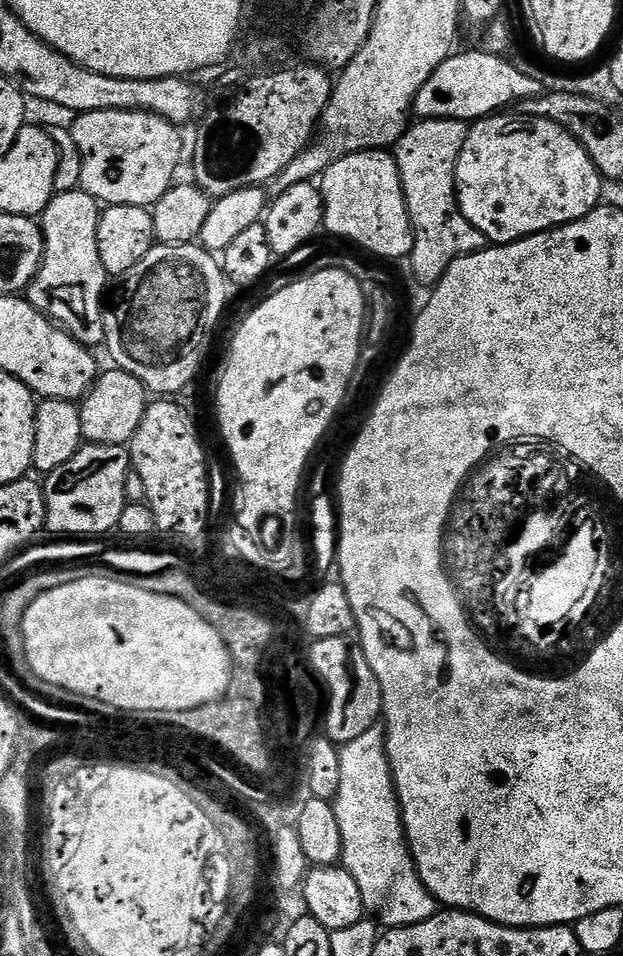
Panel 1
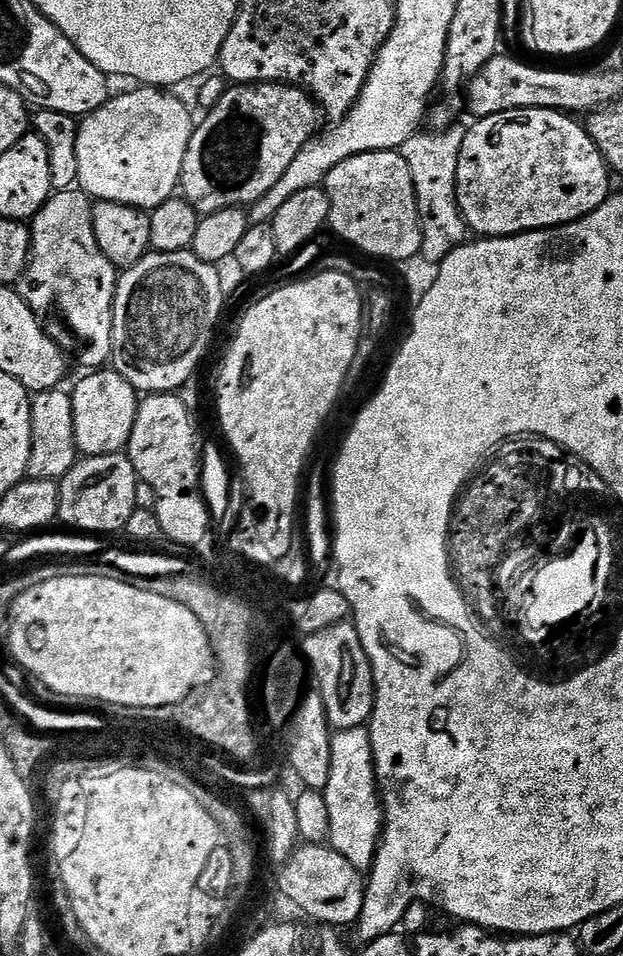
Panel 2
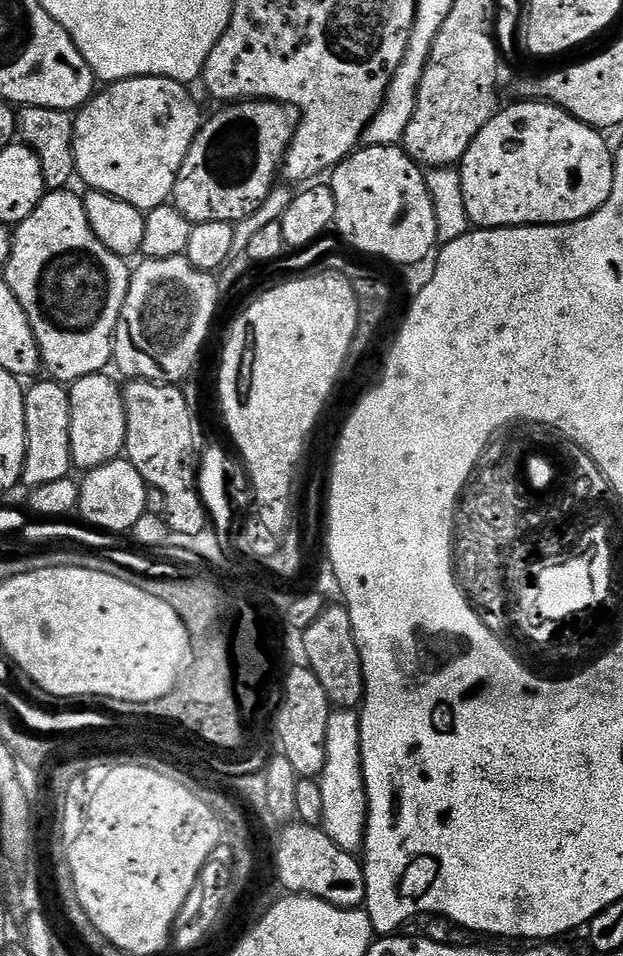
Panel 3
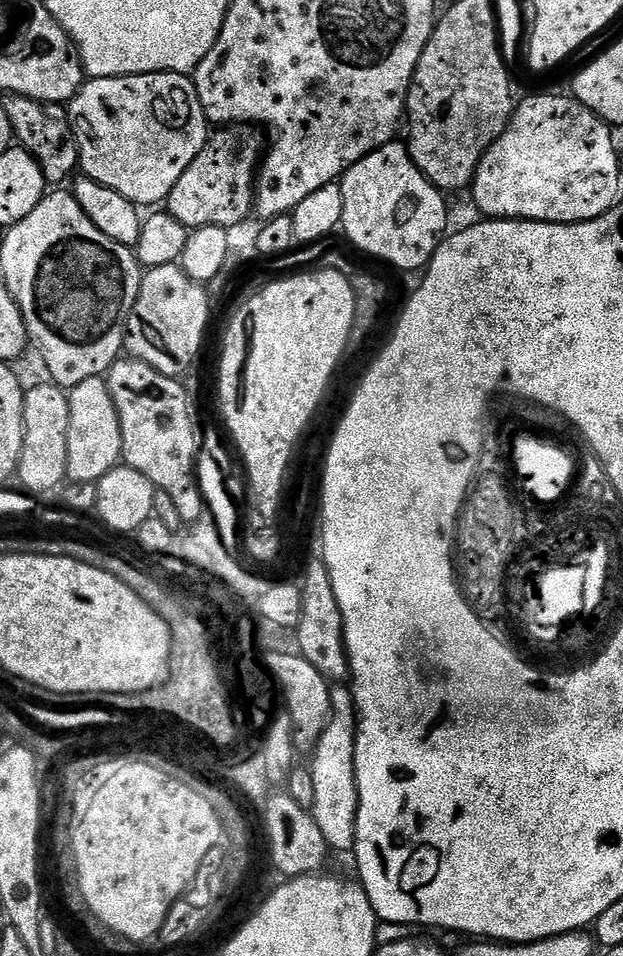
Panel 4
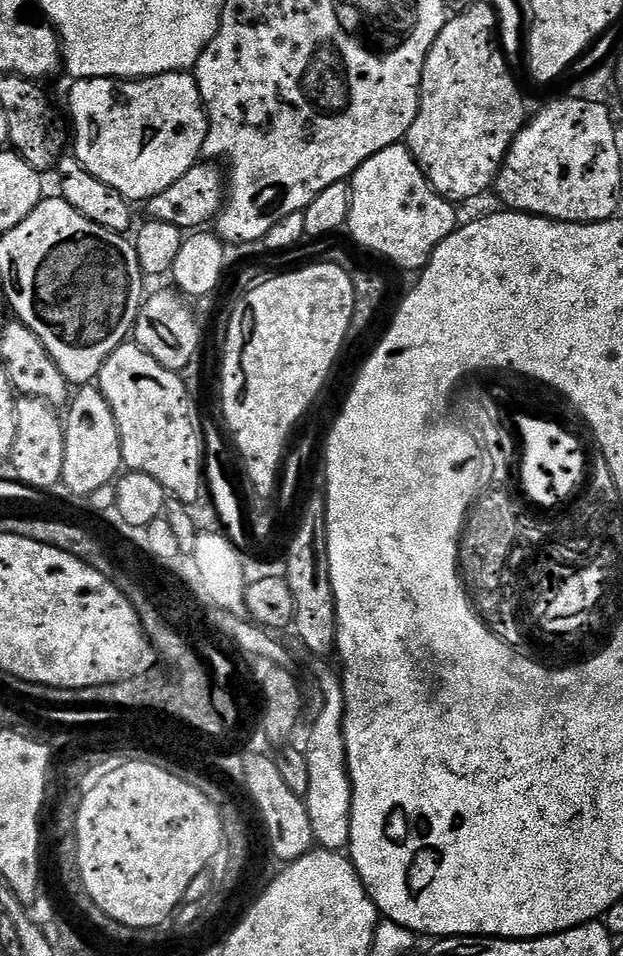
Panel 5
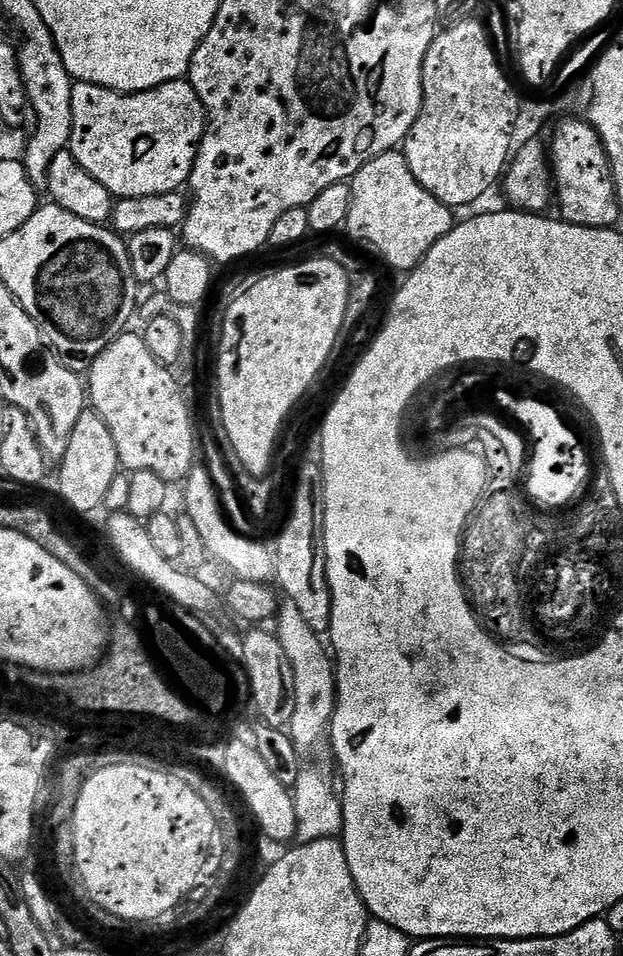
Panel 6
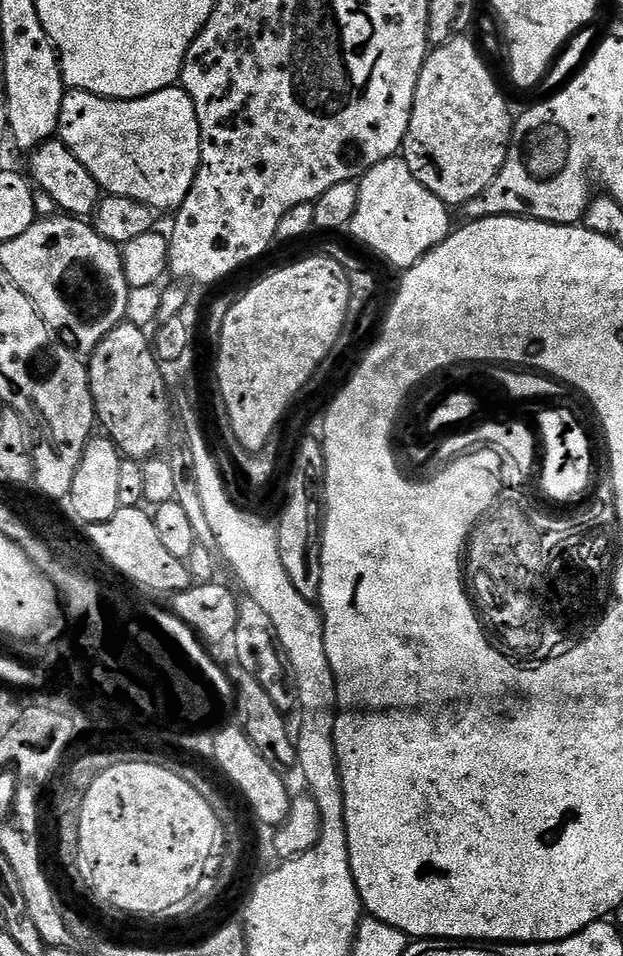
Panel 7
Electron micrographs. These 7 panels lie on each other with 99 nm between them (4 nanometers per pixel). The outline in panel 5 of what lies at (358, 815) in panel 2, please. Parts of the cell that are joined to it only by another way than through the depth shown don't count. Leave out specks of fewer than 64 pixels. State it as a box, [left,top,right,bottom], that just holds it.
[302,662,352,852]

